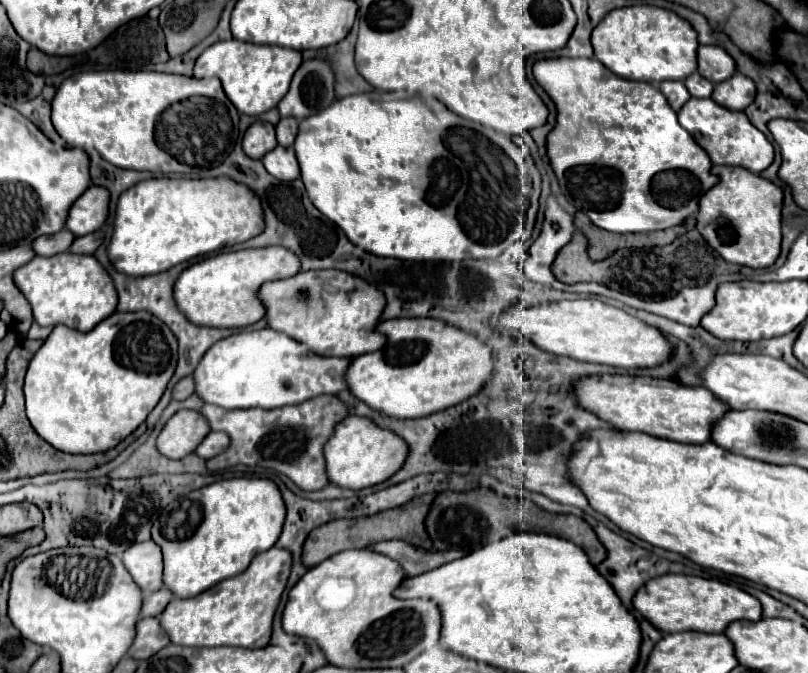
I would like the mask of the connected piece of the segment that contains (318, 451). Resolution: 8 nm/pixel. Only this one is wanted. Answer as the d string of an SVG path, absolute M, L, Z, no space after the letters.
M322 394L298 406L282 406L274 410L222 410L220 406L204 404L200 412L208 418L212 430L228 432L232 438L228 450L208 460L208 470L224 470L236 464L262 466L286 474L302 490L322 490L330 482L326 478L322 450L330 434L334 434L334 426L348 416L348 406L334 394Z

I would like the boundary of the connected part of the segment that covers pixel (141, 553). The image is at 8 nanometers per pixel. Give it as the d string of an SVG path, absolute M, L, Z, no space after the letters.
M154 540L130 546L122 560L144 594L152 594L162 588L162 552Z

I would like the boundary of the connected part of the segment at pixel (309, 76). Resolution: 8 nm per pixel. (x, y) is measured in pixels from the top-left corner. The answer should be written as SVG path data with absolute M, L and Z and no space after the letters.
M310 58L302 62L292 78L288 94L280 100L282 118L296 116L298 120L318 114L336 100L334 68L326 58Z

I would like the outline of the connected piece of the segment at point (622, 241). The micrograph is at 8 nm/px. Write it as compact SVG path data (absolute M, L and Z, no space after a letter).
M582 212L574 216L576 228L588 238L588 254L592 260L604 260L620 248L646 248L646 246L664 246L674 242L680 234L684 234L684 226L676 226L670 230L654 232L654 234L612 234L598 226L594 226Z

